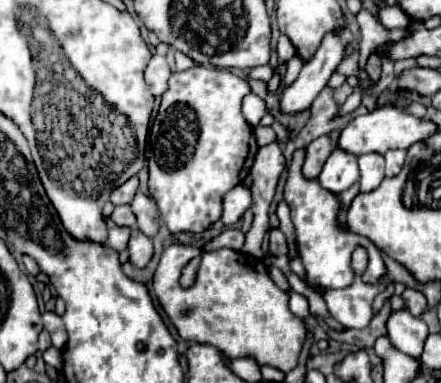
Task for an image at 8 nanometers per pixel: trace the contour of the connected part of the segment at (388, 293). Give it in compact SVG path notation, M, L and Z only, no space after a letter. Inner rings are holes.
M389 283L386 289L375 297L372 304L373 315L380 311L384 302L394 294L394 290L395 284Z

